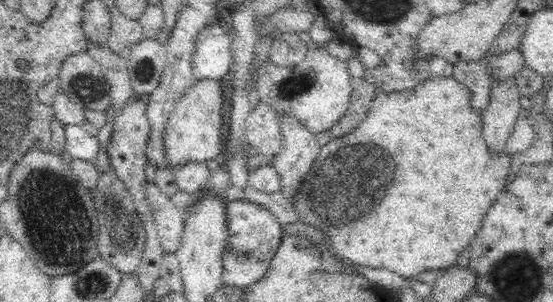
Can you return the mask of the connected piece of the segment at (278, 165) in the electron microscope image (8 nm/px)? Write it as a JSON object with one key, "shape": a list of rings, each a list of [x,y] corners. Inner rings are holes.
{"shape":[[[279,111],[278,123],[284,141],[271,162],[280,175],[280,190],[290,199],[293,191],[297,191],[302,175],[317,159],[321,145],[316,134],[311,133],[295,116]]]}

